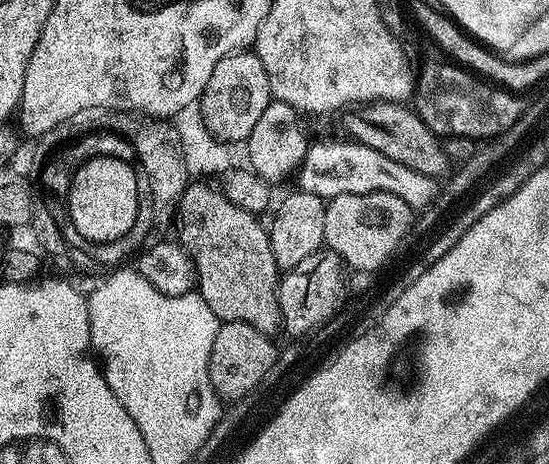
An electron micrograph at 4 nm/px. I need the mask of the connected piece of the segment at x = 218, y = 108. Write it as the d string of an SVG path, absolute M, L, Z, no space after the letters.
M235 51L223 57L213 68L209 84L198 100L204 126L221 142L246 140L257 124L258 117L272 101L264 65L254 51Z

